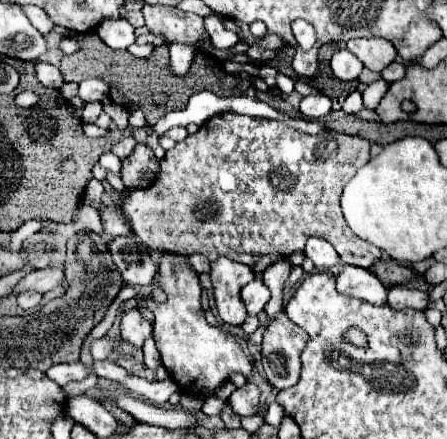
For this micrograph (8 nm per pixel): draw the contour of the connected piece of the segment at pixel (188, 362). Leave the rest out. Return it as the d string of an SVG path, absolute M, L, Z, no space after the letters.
M174 254L160 256L158 284L168 294L168 300L164 304L156 304L152 300L138 300L138 302L142 302L140 306L146 306L156 316L154 340L162 354L162 364L168 368L170 376L178 382L182 392L206 396L212 394L216 388L220 388L228 380L230 372L240 372L244 376L250 376L252 364L244 356L234 336L206 322L200 304L202 288L190 260L186 256L174 256Z

